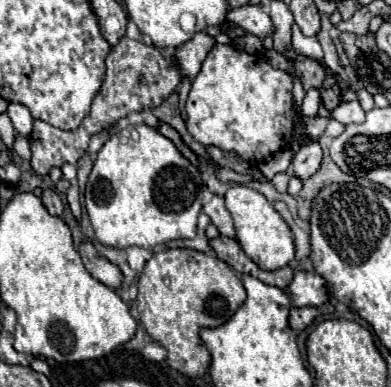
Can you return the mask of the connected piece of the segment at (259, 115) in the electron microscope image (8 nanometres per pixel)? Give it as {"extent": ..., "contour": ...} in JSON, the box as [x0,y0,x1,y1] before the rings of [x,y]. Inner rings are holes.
{"extent":[185,44,296,164],"contour":[[[214,44],[206,60],[202,62],[198,76],[194,78],[188,100],[186,100],[185,112],[188,112],[188,120],[185,121],[186,128],[196,142],[204,146],[218,146],[226,152],[236,152],[246,162],[258,164],[290,144],[294,118],[296,118],[296,108],[294,108],[290,90],[292,90],[292,74],[272,68],[266,58],[248,54],[244,50],[240,52],[238,48],[230,44]],[[190,98],[200,100],[196,108],[190,104]]]}

